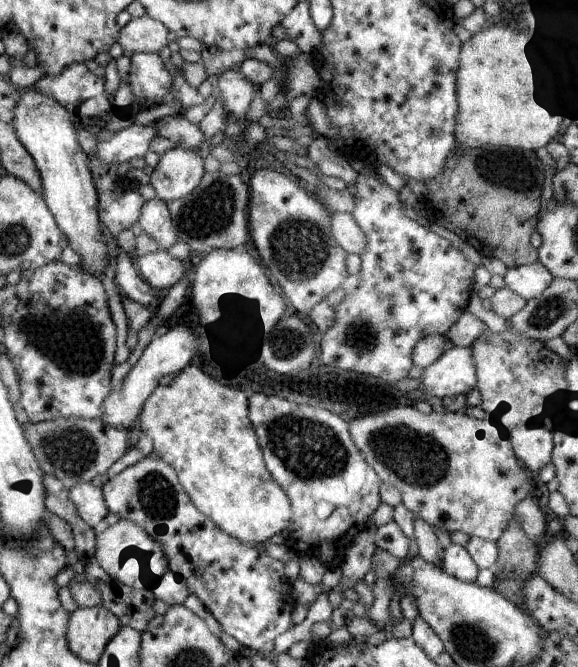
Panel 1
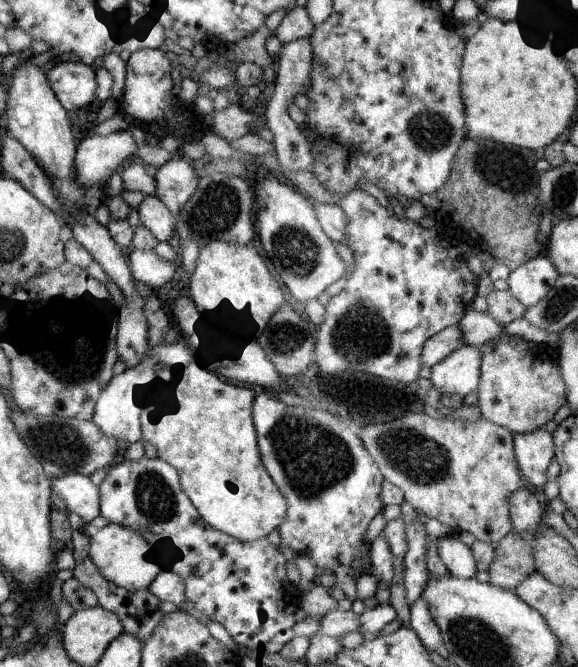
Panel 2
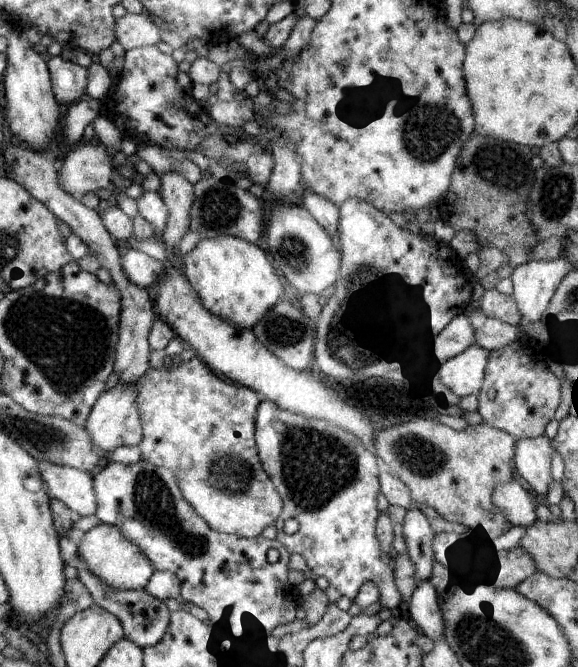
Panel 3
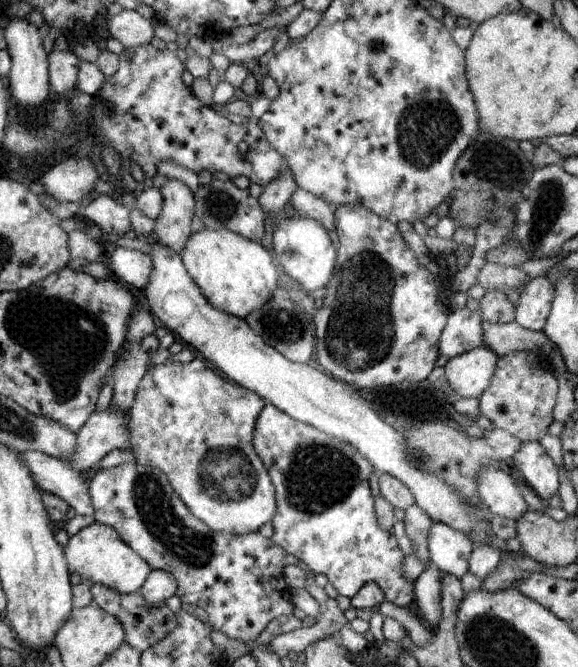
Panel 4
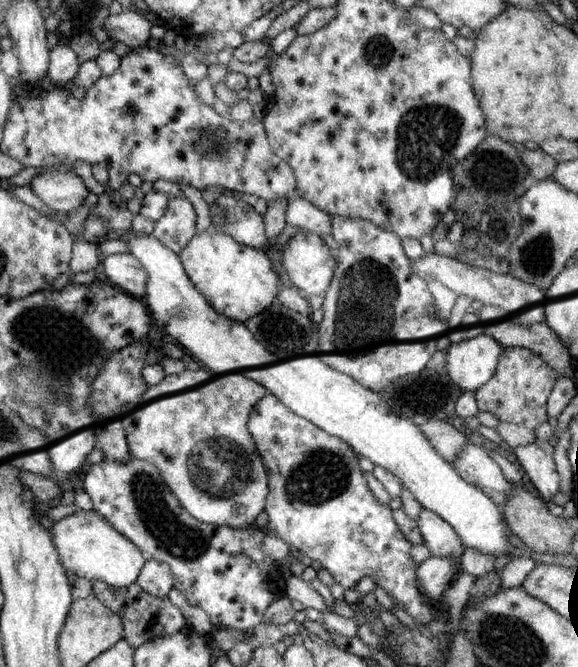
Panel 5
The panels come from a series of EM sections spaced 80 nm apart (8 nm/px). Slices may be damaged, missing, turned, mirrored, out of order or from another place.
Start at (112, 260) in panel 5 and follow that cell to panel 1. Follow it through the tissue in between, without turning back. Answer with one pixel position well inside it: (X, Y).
(161, 271)

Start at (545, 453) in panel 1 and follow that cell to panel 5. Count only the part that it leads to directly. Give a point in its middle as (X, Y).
(541, 469)

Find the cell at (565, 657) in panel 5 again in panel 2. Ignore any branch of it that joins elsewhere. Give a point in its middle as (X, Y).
(491, 634)

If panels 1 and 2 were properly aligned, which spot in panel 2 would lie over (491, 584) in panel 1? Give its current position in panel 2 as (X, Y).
(491, 584)

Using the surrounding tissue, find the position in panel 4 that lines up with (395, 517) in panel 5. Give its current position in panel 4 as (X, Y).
(399, 527)

